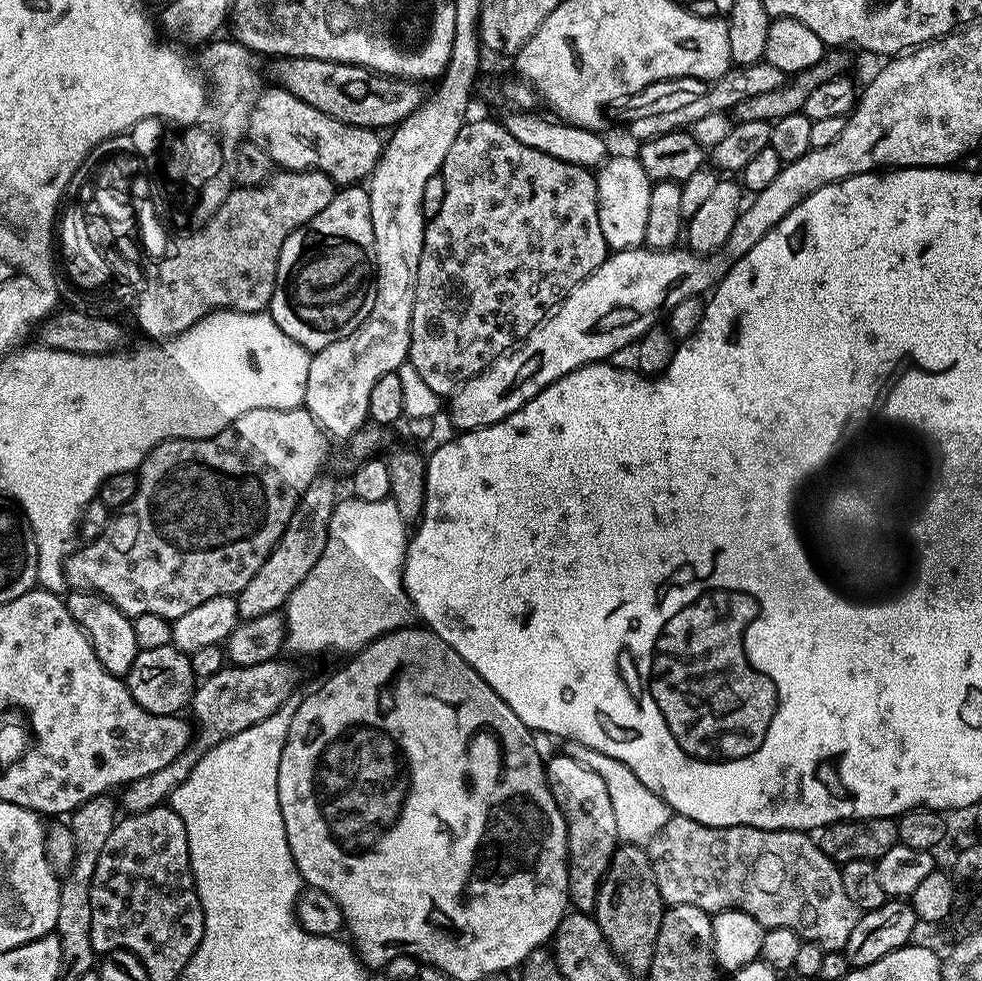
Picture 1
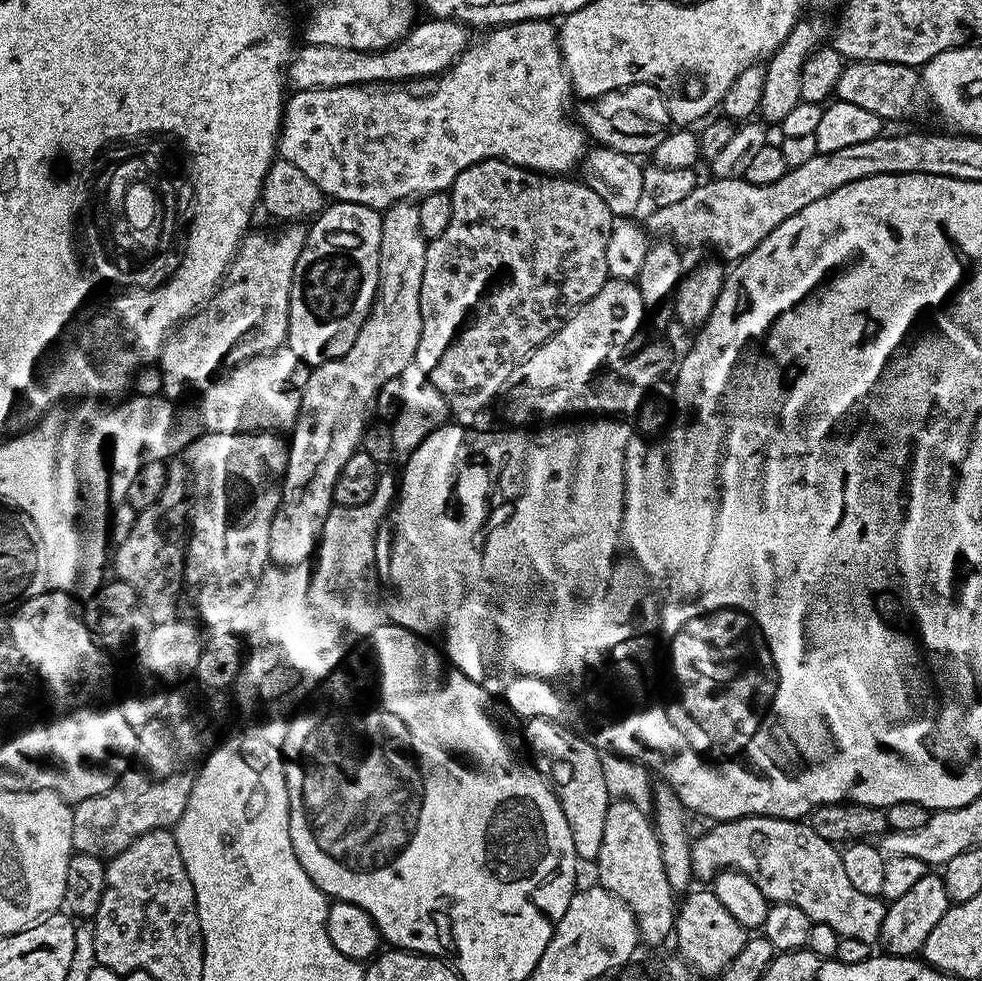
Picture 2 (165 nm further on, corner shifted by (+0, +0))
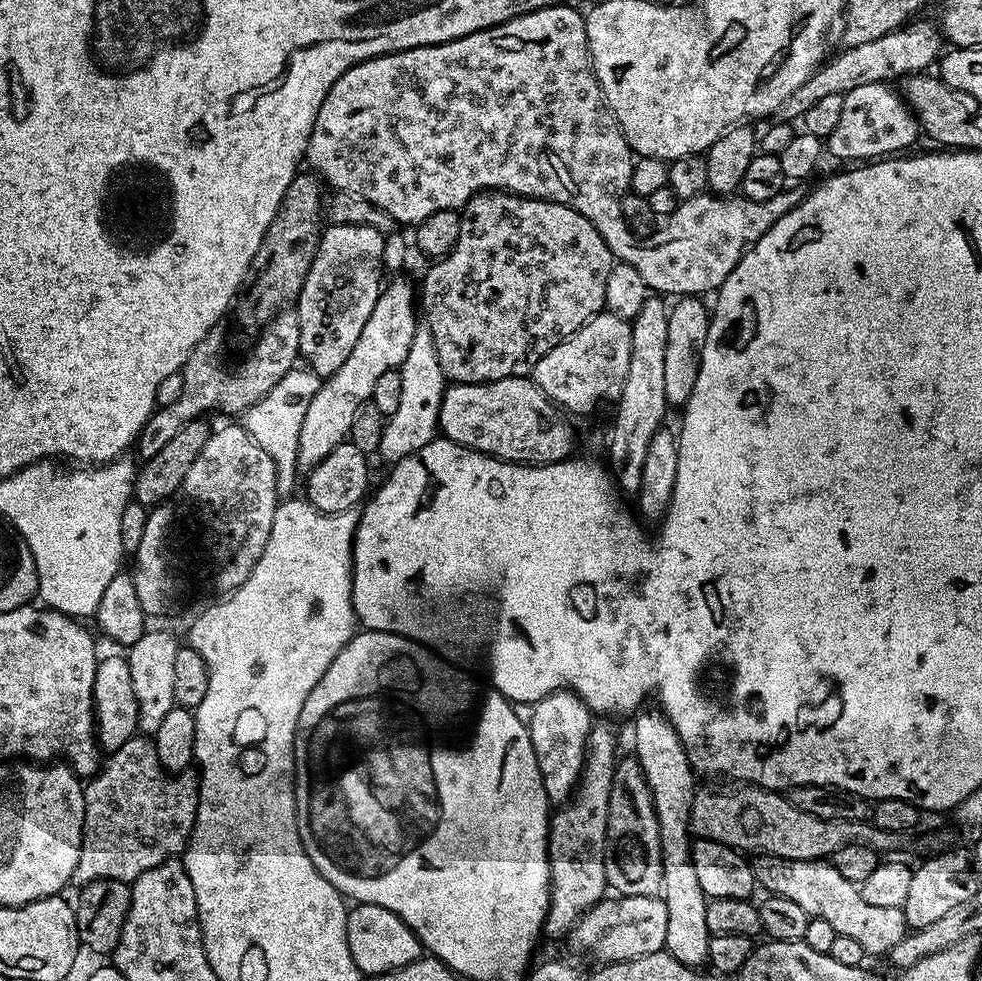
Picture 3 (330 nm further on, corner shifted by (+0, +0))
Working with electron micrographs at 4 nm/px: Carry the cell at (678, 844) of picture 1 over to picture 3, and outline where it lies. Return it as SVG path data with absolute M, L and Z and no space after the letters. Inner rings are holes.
M757 855L751 861L756 883L765 893L790 898L797 906L806 910L809 918L822 918L834 926L836 935L854 938L869 957L887 957L898 946L910 929L903 908L898 906L870 906L862 898L860 885L842 878L828 860L787 860L777 856Z

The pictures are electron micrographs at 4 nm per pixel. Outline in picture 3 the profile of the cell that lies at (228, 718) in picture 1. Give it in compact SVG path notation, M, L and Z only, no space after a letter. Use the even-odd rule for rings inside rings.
M144 734L132 736L130 742L118 746L118 750L103 761L96 775L84 784L84 833L72 884L83 886L95 880L131 882L164 860L179 857L192 836L199 801L200 781L195 771L165 772L158 762L155 743Z

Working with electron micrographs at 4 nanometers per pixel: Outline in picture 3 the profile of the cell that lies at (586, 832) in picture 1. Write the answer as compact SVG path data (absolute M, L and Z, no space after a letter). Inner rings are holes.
M567 690L551 692L533 704L533 718L527 724L528 733L534 746L534 758L538 758L542 786L553 805L563 804L576 790L584 769L584 755L593 723L594 713L584 705L582 698Z

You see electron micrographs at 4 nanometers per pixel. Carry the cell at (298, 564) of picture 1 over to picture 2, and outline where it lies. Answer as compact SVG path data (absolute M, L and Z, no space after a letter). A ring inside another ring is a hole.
M415 203L393 204L383 217L380 285L376 300L362 330L358 330L358 338L354 338L354 346L350 346L342 358L317 364L309 371L300 413L290 429L292 440L288 444L284 484L280 487L274 522L270 522L268 547L269 561L281 568L311 561L316 545L320 543L328 511L334 507L334 482L338 482L338 474L342 474L342 466L346 466L350 454L360 448L382 382L400 377L416 358L418 338L422 334L422 270L426 266L428 246L418 226Z

